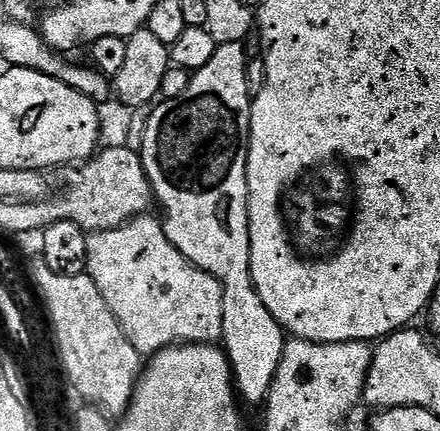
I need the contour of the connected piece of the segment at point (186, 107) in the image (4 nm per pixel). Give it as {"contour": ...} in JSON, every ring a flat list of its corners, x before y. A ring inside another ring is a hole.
{"contour":[[218,44,214,50,214,58,210,58,210,62,206,62,206,66,202,66,202,70,191,73,186,90,182,90,182,94,178,94,178,98,173,100,161,99,159,103,153,107,150,114,150,122,146,122,146,134,144,141,140,147,139,153,141,160,144,161,144,169,148,175,148,181,152,187,152,195,155,203,160,204,160,208,164,211,162,215,162,223,164,225,164,233,166,238,170,238,170,242,186,259,198,266,206,274,210,274,222,286,222,334,220,340,224,353,228,355,228,360,232,363,232,379,234,387,238,393,239,399,244,400,248,404,263,405,268,399,268,391,274,382,274,374,278,370,278,366,284,357,284,345,286,343,286,333,283,326,274,318,274,314,270,314,270,310,266,310,266,306,262,302,262,298,258,298,258,290,252,281,250,274,250,222,248,221,248,135,250,134,250,118,252,117,252,102,253,97,248,96,248,56,244,53,245,45,238,44]]}

